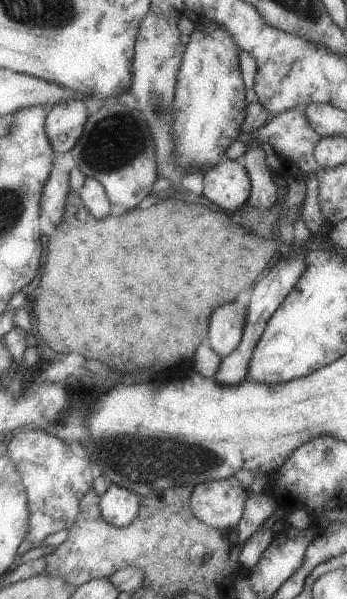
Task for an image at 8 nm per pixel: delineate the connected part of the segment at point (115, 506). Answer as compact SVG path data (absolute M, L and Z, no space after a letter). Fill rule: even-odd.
M108 483L106 492L101 496L103 517L110 525L118 528L128 527L138 519L142 498L123 485Z

